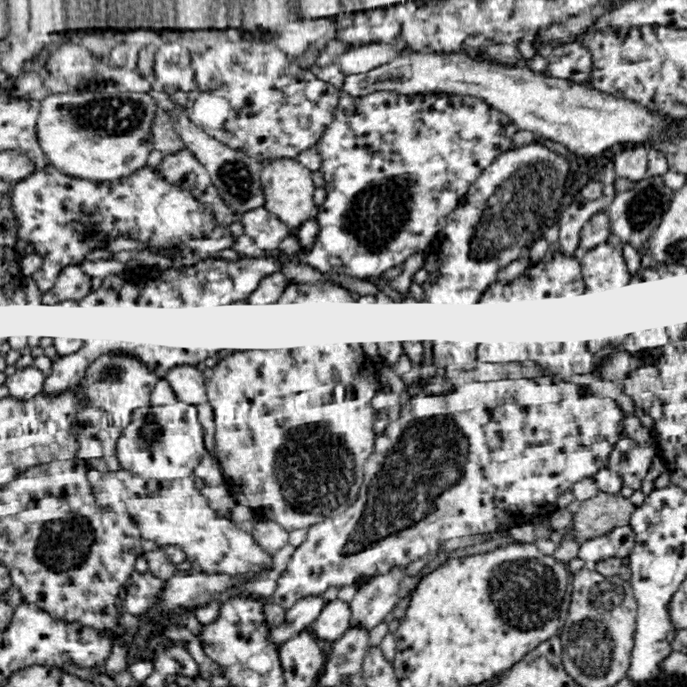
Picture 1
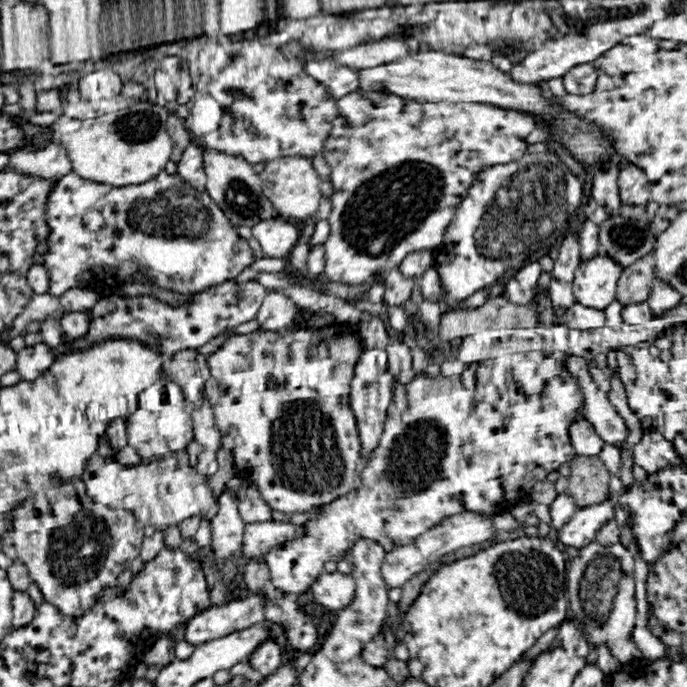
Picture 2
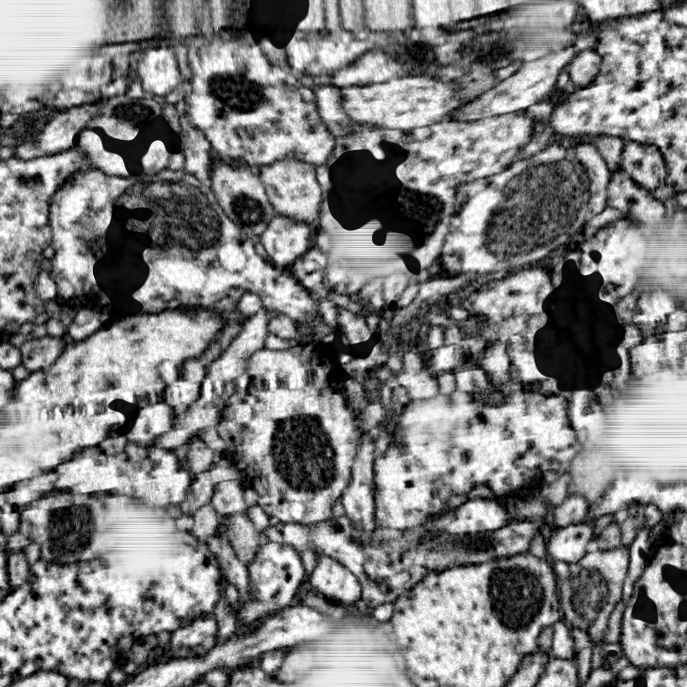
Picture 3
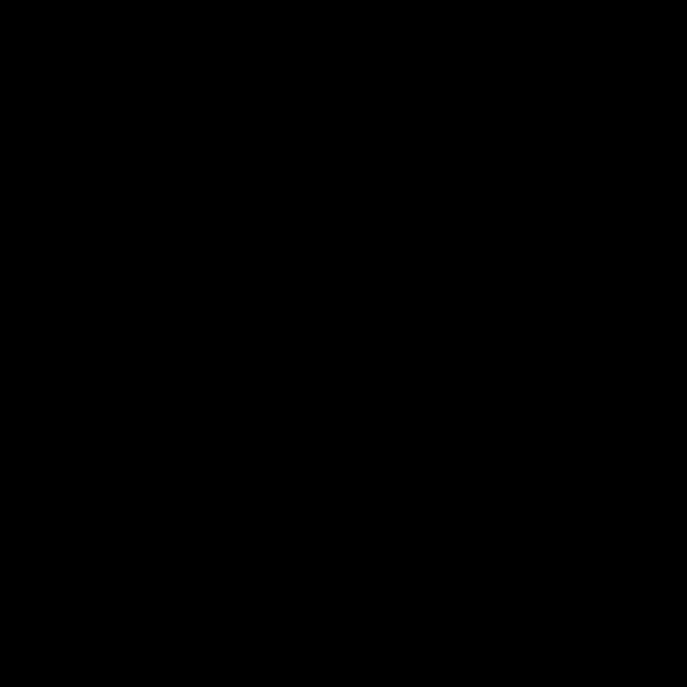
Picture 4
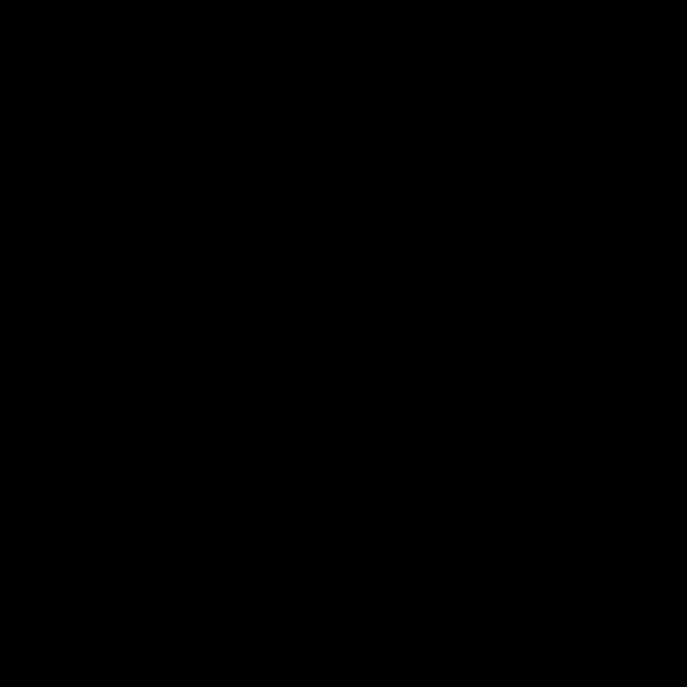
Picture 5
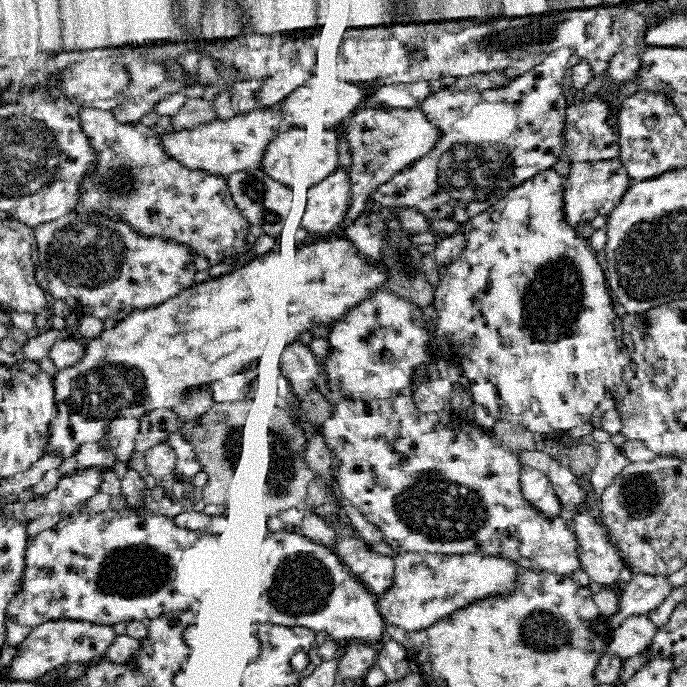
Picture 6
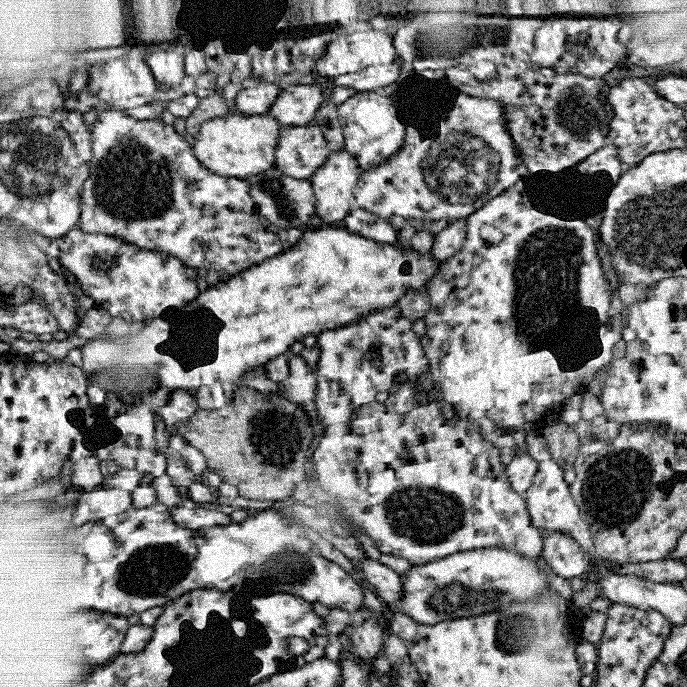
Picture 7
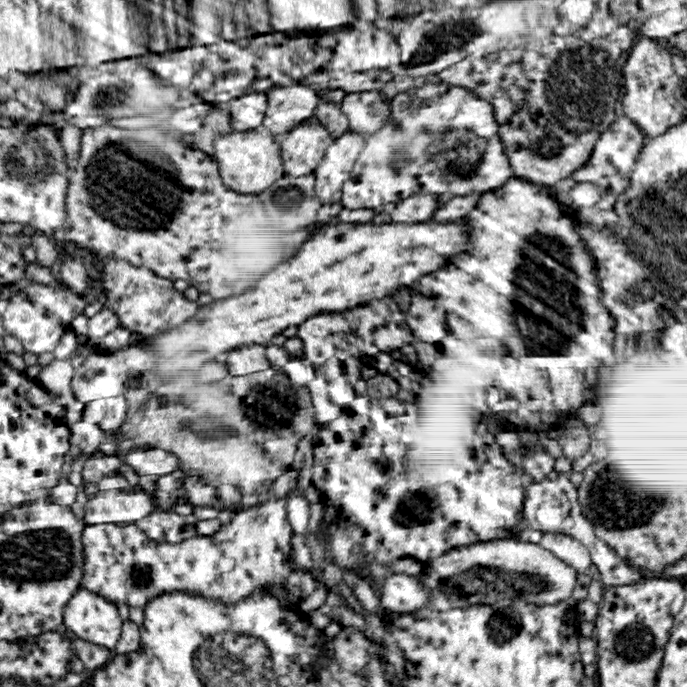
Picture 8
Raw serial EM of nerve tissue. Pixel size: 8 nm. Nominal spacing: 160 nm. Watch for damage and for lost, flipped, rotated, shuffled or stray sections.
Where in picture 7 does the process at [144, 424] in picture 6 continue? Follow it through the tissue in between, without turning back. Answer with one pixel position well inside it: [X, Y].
[180, 405]

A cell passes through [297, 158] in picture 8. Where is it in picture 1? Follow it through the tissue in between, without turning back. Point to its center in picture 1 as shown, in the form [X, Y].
[288, 186]

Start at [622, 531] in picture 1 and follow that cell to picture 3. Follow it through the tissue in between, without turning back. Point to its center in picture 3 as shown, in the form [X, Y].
[571, 544]

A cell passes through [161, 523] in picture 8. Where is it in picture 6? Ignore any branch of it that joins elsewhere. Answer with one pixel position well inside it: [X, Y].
[191, 521]

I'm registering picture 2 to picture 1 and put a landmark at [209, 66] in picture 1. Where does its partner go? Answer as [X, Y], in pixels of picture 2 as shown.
[207, 70]

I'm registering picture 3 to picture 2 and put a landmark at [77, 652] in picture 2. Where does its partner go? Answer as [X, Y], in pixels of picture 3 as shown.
[63, 628]

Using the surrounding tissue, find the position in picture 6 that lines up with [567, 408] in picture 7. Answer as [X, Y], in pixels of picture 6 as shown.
[586, 422]

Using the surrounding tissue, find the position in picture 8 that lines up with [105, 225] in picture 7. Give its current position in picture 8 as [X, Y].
[106, 227]

